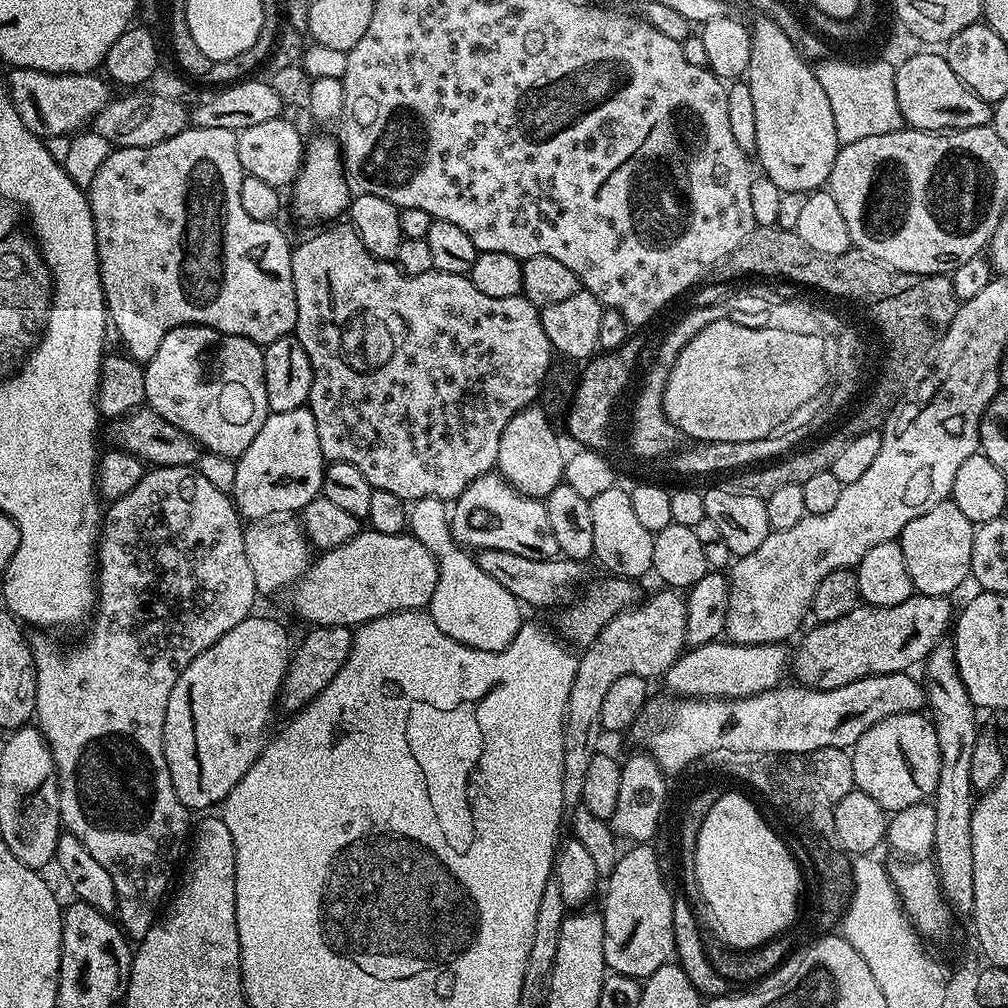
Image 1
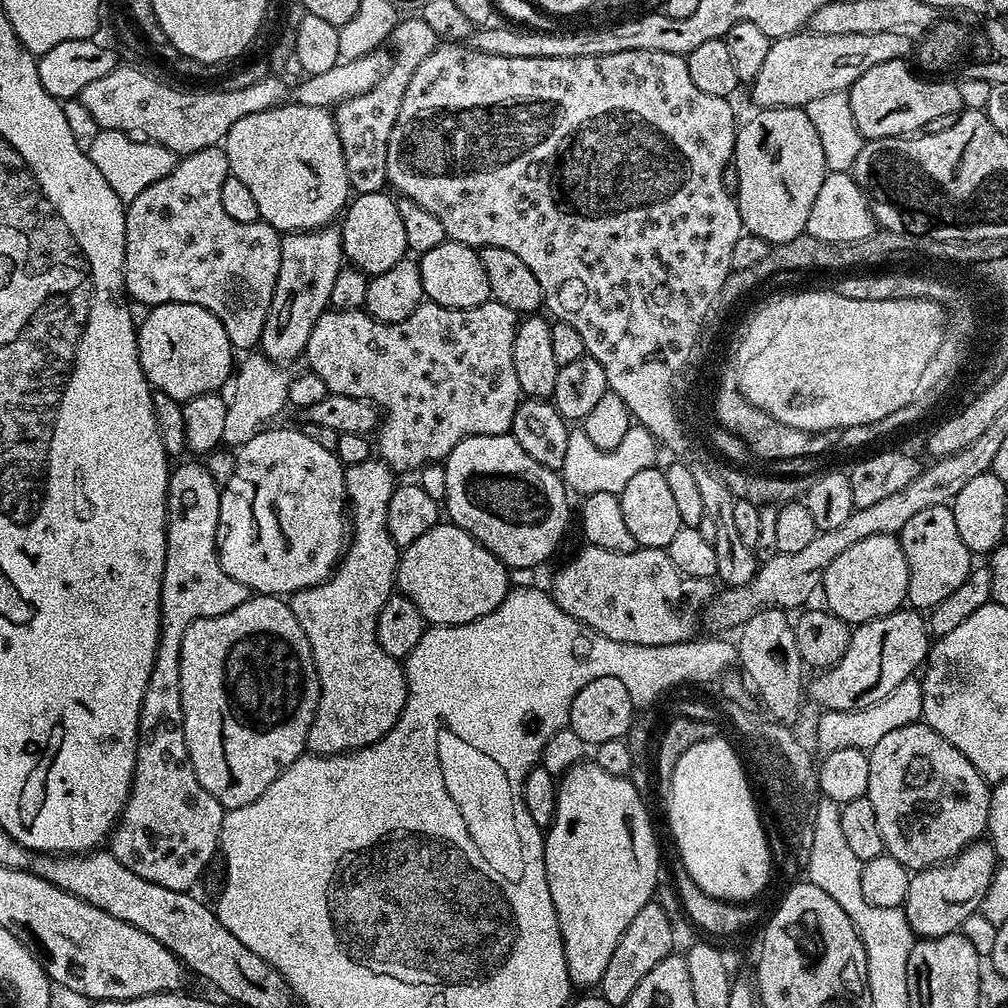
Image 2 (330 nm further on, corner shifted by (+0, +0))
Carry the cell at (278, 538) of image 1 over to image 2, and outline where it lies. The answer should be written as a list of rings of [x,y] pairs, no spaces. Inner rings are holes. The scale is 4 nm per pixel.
[[[371,458],[345,467],[344,494],[347,507],[351,512],[350,539],[347,541],[339,564],[336,565],[332,575],[327,580],[323,580],[322,583],[316,584],[312,588],[303,588],[302,590],[291,593],[290,596],[292,613],[294,614],[294,618],[298,618],[298,626],[302,626],[302,630],[310,642],[310,650],[314,654],[314,662],[316,663],[316,673],[320,679],[320,701],[316,707],[316,717],[312,719],[312,725],[308,731],[308,743],[306,745],[307,751],[314,756],[339,756],[346,752],[355,752],[357,748],[365,748],[374,742],[378,742],[398,722],[398,718],[402,714],[404,703],[408,697],[408,680],[404,676],[401,661],[394,659],[390,654],[386,654],[386,650],[382,650],[382,646],[376,637],[378,614],[382,610],[382,606],[387,602],[388,597],[393,595],[396,582],[396,567],[400,561],[401,554],[401,549],[397,548],[394,541],[390,538],[390,530],[386,526],[386,510],[390,506],[390,498],[394,494],[397,483],[397,477],[394,475],[392,469],[379,458]]]

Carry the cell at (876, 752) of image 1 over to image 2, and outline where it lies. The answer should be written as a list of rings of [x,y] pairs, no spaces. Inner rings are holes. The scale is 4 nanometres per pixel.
[[[923,722],[907,724],[898,730],[890,730],[882,742],[868,752],[870,762],[870,786],[868,801],[874,806],[874,818],[878,818],[878,830],[882,830],[884,851],[898,858],[909,870],[930,868],[934,864],[951,861],[969,844],[981,839],[988,831],[990,814],[989,781],[942,734]]]

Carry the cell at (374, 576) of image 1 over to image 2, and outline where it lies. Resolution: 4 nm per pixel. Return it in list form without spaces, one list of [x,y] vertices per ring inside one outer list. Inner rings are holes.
[[[441,522],[426,530],[422,538],[414,538],[410,546],[403,548],[396,567],[395,587],[399,595],[410,597],[429,625],[465,624],[490,614],[508,597],[510,591],[508,576],[510,576],[509,569],[504,567],[498,557],[490,554],[486,546],[478,543],[471,534],[459,528],[457,524]]]

